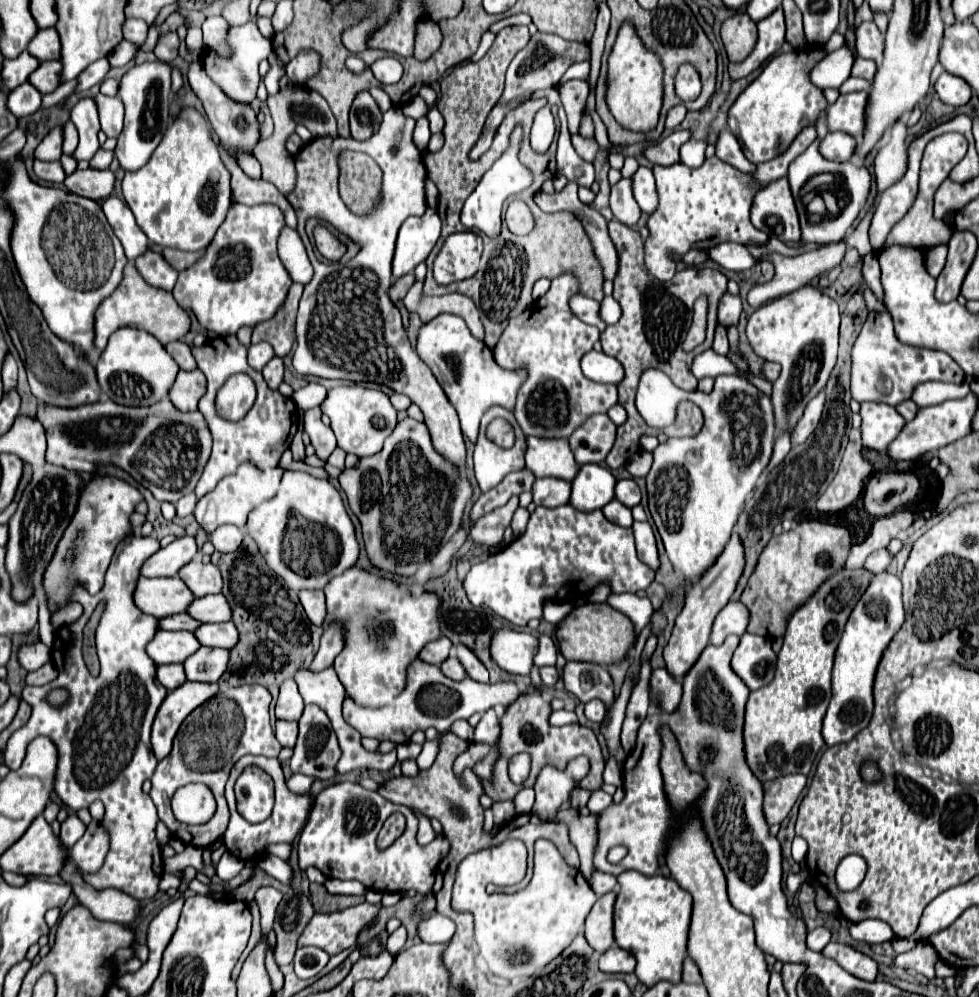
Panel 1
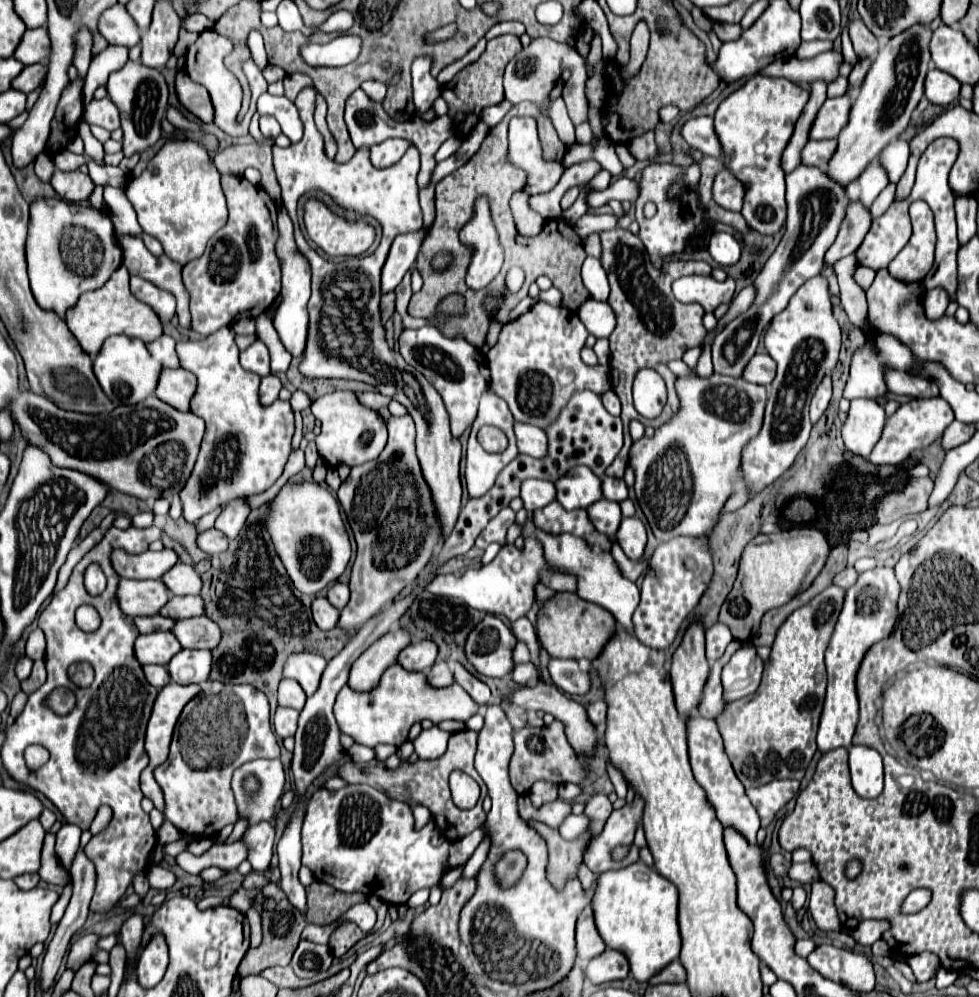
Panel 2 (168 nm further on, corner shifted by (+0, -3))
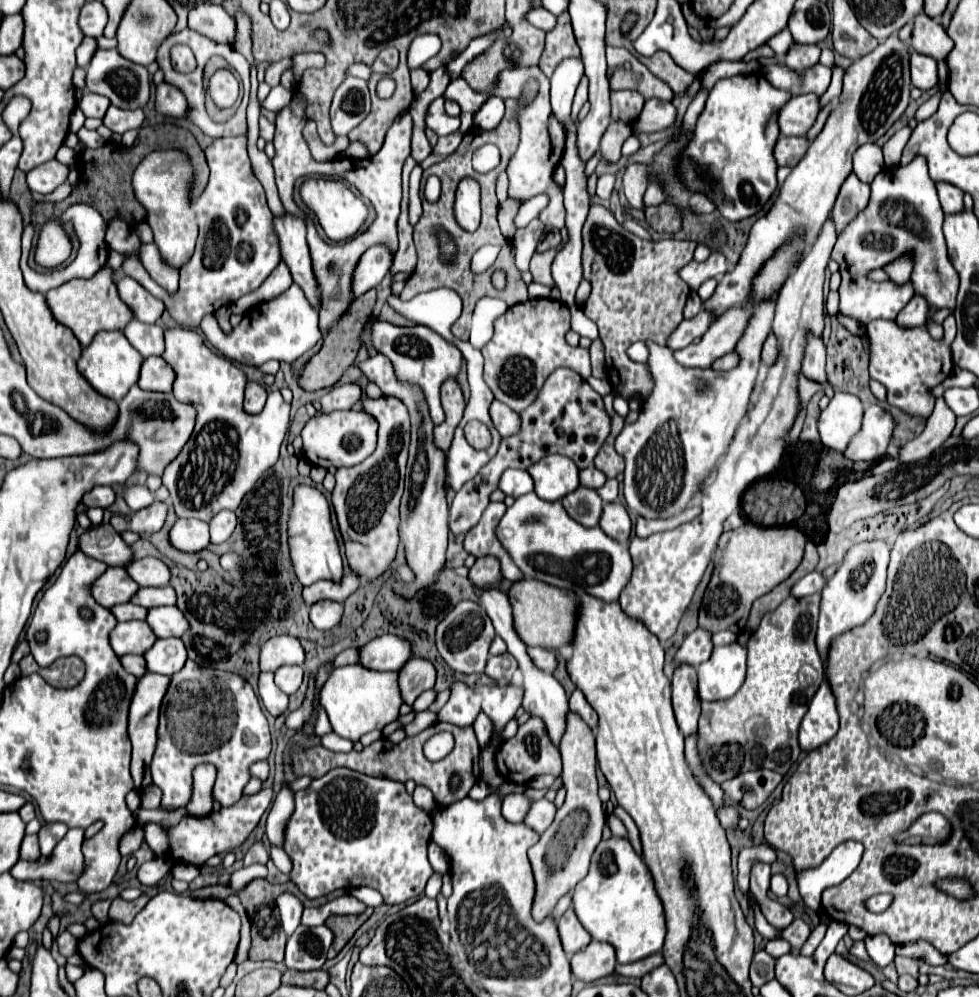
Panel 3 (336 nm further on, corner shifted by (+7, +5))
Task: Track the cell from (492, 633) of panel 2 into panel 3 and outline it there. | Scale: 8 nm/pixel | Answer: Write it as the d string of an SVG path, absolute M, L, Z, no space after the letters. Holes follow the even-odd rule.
M460 601L436 627L436 647L446 665L456 673L482 673L488 659L488 649L494 639L494 627L480 603Z

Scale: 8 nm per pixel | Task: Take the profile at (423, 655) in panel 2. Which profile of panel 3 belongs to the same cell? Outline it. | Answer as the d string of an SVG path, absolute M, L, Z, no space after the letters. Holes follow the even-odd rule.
M382 635L360 647L360 663L372 671L398 671L410 657L410 643L396 635Z

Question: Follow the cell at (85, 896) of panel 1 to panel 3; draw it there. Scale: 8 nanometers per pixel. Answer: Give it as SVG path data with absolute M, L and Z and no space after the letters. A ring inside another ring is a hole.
M26 835L26 837L22 839L22 845L20 845L20 859L34 861L36 857L40 857L38 837L36 837L36 835Z

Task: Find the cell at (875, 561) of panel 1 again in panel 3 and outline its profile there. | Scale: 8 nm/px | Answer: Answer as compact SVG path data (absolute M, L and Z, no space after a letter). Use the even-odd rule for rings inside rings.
M812 571L812 573L808 573L806 577L802 577L800 581L796 581L796 583L792 585L790 595L792 595L792 597L808 597L808 595L820 591L824 585L826 585L826 579L822 577L822 573Z

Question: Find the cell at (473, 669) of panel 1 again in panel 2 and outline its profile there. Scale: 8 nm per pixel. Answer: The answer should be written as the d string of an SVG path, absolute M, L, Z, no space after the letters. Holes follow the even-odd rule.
M453 663L453 675L455 675L455 681L479 703L479 705L485 705L491 701L491 691L489 687L479 681L475 675L471 675L461 663Z

